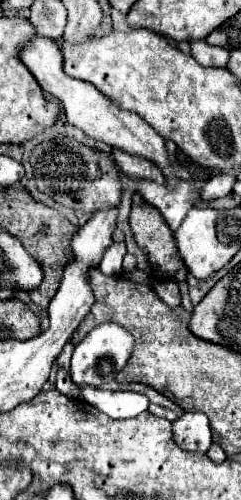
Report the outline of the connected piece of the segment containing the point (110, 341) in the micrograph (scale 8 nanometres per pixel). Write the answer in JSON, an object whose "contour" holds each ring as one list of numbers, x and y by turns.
{"contour":[[111,321,97,325,93,331,89,331,85,335,85,339,81,343,75,345,75,351,71,357,71,379,77,385,93,385,93,387,101,387,101,385,113,381,115,375,129,361,133,347,135,347,135,339,125,327,111,323]]}

